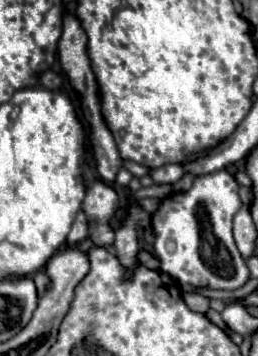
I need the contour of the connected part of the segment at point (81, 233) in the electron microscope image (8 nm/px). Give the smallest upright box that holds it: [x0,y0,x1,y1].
[67,211,89,245]

